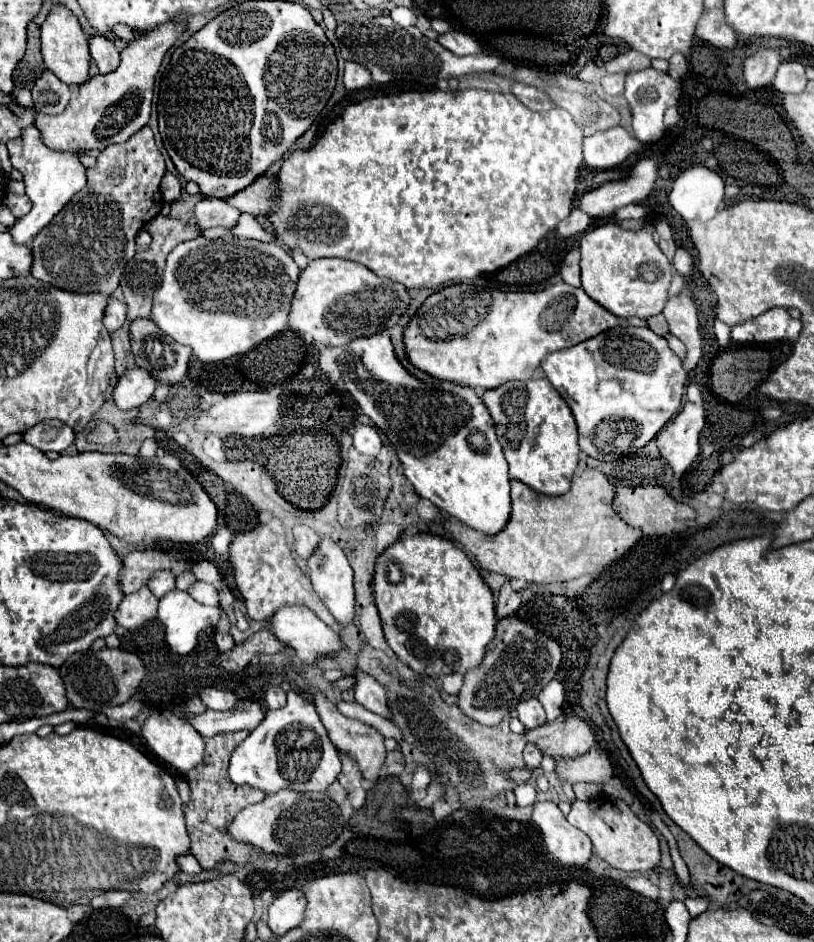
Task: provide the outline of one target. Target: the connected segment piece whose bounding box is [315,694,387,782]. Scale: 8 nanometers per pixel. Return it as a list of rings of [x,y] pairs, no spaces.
[[[317,694],[317,696],[315,696],[315,706],[317,706],[317,712],[319,712],[319,716],[321,716],[323,726],[327,728],[327,734],[329,734],[333,746],[335,746],[341,754],[347,754],[347,756],[351,756],[351,758],[357,762],[357,766],[359,766],[359,770],[361,770],[361,774],[363,774],[365,780],[375,782],[375,780],[379,778],[379,770],[381,770],[381,766],[383,766],[383,762],[385,762],[385,758],[387,758],[387,750],[385,750],[385,746],[383,746],[383,736],[381,736],[381,732],[375,730],[373,726],[365,724],[365,722],[351,720],[351,718],[343,716],[343,714],[335,708],[335,704],[331,704],[323,694]]]

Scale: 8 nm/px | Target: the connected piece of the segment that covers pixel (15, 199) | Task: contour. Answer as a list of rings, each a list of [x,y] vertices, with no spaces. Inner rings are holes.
[[[7,194],[5,206],[11,210],[11,214],[13,214],[15,218],[21,218],[21,216],[25,216],[25,214],[31,210],[31,200],[29,200],[27,196],[13,196],[13,194]]]

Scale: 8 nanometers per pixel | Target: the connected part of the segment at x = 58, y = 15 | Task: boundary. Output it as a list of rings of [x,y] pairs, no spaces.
[[[55,4],[45,22],[41,24],[41,54],[45,60],[45,66],[59,76],[69,86],[81,86],[87,80],[87,70],[89,70],[89,44],[87,38],[79,26],[77,16],[65,8],[63,4]]]

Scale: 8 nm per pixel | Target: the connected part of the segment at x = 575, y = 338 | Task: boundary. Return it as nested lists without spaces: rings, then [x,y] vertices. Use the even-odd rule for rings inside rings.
[[[565,282],[549,284],[547,288],[537,292],[501,292],[469,284],[453,284],[429,296],[423,304],[423,310],[417,310],[417,314],[409,322],[409,328],[405,330],[405,348],[413,366],[429,372],[431,376],[485,390],[501,386],[509,380],[529,380],[549,352],[575,346],[615,326],[645,324],[647,322],[639,318],[623,320],[613,316],[601,304],[591,300],[583,288],[573,288]]]

